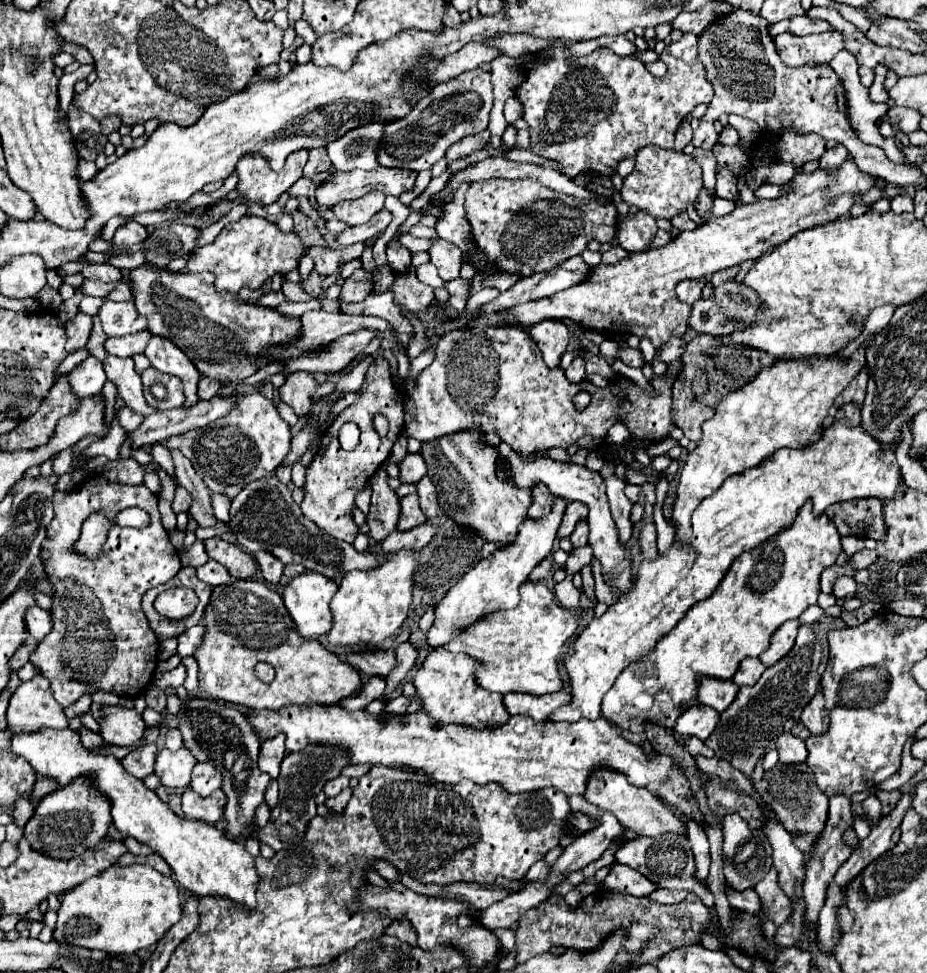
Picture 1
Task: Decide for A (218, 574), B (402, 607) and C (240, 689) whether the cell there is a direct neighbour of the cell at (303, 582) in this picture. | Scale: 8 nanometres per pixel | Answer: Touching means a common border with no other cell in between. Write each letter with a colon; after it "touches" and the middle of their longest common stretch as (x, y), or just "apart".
A: apart
B: touches (330, 609)
C: touches (292, 619)

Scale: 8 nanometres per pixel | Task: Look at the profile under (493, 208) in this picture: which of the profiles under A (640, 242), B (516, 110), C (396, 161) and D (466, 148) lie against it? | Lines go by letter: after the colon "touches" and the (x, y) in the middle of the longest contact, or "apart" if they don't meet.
A: touches (615, 226)
B: apart
C: apart
D: apart

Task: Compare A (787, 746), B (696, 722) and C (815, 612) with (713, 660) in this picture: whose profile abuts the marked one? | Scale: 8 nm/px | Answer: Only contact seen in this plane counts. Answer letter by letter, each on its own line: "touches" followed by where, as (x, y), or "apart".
A: apart
B: touches (681, 713)
C: touches (805, 610)

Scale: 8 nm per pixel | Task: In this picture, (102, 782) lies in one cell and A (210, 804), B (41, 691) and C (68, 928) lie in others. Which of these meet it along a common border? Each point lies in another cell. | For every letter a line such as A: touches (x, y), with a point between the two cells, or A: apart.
A: touches (200, 820)
B: touches (39, 729)
C: touches (176, 882)

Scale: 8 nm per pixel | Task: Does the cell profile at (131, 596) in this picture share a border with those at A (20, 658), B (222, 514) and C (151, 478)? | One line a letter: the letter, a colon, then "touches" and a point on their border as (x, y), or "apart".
A: touches (34, 652)
B: apart
C: touches (149, 490)

